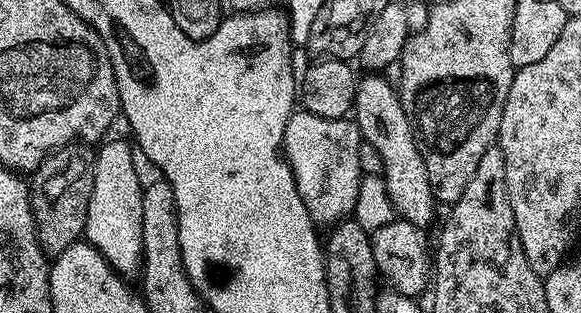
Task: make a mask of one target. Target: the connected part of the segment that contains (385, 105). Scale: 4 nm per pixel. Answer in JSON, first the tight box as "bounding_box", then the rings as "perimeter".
{"bounding_box":[354,73,438,225],"perimeter":[[[368,73],[357,82],[354,122],[360,129],[363,142],[374,145],[374,149],[378,149],[378,154],[382,157],[382,178],[386,193],[390,193],[393,212],[401,219],[425,225],[438,210],[438,204],[432,197],[430,177],[426,177],[426,165],[416,144],[416,135],[406,117],[406,109],[402,109],[400,92],[384,78],[380,73]]]}

